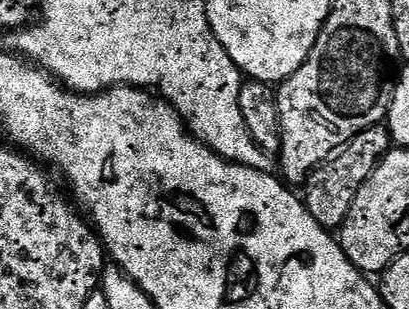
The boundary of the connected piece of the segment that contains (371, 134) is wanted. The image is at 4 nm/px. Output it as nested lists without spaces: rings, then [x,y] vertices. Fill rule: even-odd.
[[[385,126],[369,127],[368,130],[360,133],[341,151],[331,155],[325,163],[321,163],[314,168],[311,174],[306,176],[304,202],[308,213],[316,219],[322,228],[341,228],[343,221],[346,220],[352,209],[352,201],[356,201],[356,193],[360,193],[364,181],[368,181],[368,177],[372,177],[372,173],[378,168],[378,163],[383,155],[391,150],[391,147],[390,132]]]

